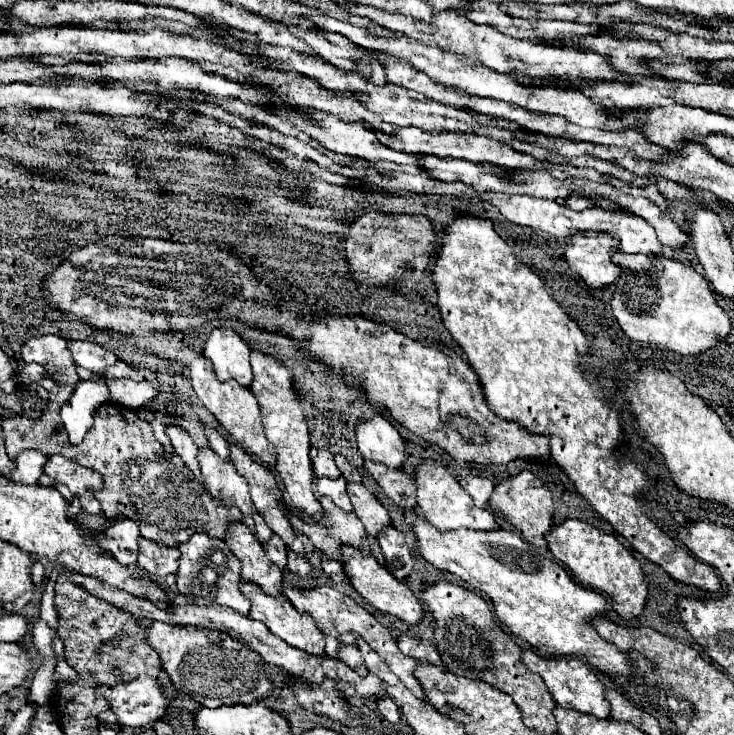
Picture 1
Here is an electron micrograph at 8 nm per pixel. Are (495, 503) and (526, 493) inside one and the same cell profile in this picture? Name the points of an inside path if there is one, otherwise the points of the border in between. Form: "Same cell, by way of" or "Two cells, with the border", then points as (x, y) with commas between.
Same cell, by way of (513, 507)

